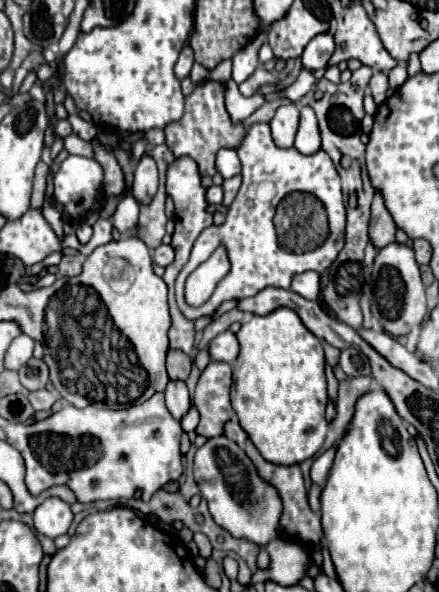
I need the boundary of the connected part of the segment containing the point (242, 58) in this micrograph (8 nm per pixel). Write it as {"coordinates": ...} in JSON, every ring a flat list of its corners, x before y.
{"coordinates":[[260,32,262,36,256,36,244,50,240,50,234,58,232,58,232,64,234,64,234,70,232,70,232,78,236,80,236,84,244,82,258,66,258,50,260,46,266,42,266,36,264,32]]}

